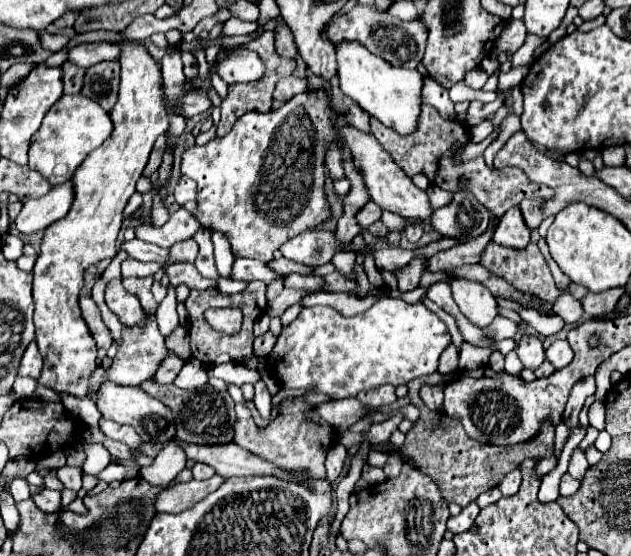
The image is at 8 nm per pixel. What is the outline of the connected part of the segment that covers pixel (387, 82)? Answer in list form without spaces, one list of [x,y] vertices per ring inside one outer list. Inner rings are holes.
[[[338,42],[334,44],[340,90],[350,96],[362,110],[378,118],[384,126],[394,128],[400,134],[410,134],[416,128],[420,114],[420,90],[424,76],[414,68],[398,68],[374,56],[370,50],[360,46],[360,42]]]

